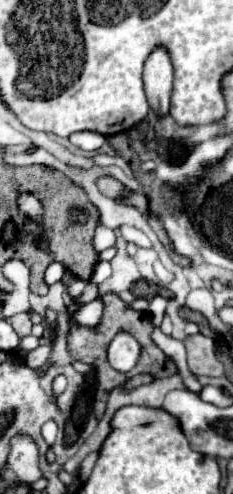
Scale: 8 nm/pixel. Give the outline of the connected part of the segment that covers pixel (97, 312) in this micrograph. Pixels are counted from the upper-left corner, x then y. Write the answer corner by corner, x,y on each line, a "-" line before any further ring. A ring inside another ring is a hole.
97,298
85,306
81,306
73,314
73,322
81,326
97,326
101,322
101,312
103,312
103,302

